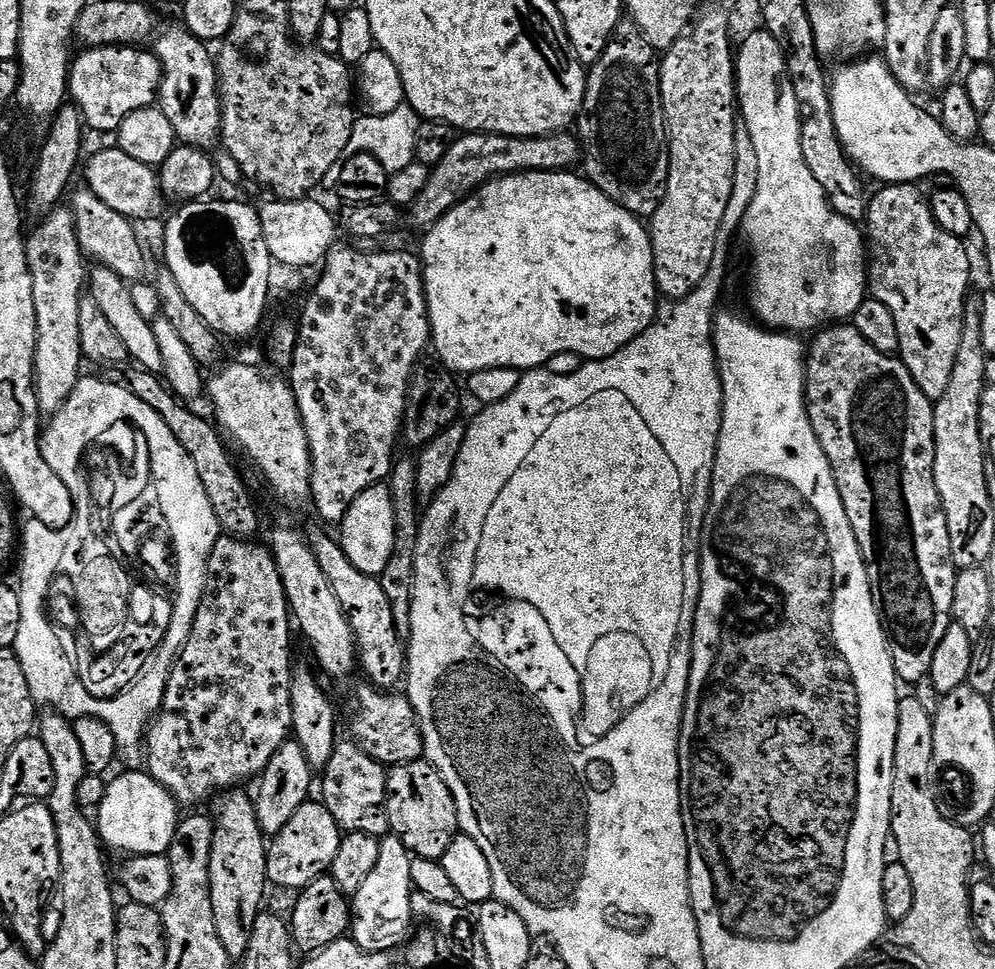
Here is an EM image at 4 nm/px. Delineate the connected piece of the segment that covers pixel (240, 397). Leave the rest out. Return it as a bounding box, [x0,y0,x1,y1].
[206,364,312,508]

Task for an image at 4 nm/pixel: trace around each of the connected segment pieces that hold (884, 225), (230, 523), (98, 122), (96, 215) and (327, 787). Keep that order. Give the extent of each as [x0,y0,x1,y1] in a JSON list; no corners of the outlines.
[[866,185,968,402],[126,370,260,541],[68,46,160,134],[70,190,144,282],[318,742,389,838]]

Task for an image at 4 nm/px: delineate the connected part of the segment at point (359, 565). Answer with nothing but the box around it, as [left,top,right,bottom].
[338,483,396,578]

